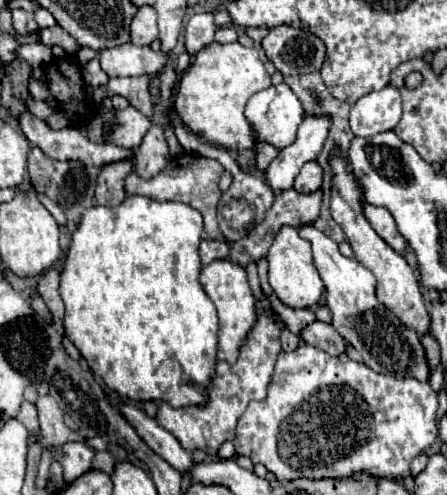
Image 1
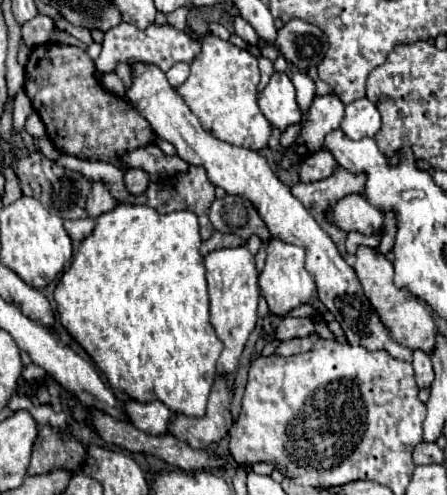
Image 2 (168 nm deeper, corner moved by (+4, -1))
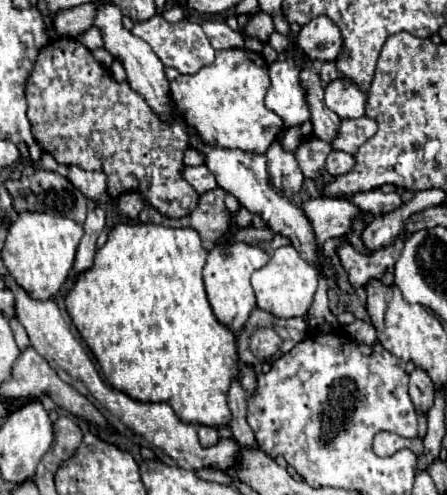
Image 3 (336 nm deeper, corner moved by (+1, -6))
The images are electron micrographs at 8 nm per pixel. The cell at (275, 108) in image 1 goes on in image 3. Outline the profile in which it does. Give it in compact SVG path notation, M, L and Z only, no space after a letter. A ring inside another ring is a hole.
M292 58L270 64L270 88L266 92L266 108L276 112L286 128L300 126L310 118L306 96L298 82L298 66Z

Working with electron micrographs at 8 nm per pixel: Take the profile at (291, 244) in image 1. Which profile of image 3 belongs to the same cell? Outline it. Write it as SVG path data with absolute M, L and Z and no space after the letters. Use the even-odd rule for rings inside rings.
M282 246L278 248L270 262L252 274L252 288L256 294L258 308L278 316L278 318L294 318L294 316L306 316L314 292L318 288L318 272L314 266L306 264L298 250L294 246Z

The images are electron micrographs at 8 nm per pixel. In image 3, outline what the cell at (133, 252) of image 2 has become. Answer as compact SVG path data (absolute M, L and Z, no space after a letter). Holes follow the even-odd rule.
M120 222L116 224L110 234L106 244L96 250L94 256L94 264L80 272L76 276L76 282L72 284L70 292L66 294L66 310L72 318L72 324L78 328L80 336L84 338L84 342L88 344L88 348L92 350L92 354L96 356L104 378L120 392L124 392L126 396L140 400L140 402L166 402L172 406L172 410L176 412L176 416L188 424L206 424L206 426L220 426L220 424L228 424L230 422L230 410L226 404L226 392L228 386L236 374L236 342L234 342L234 334L222 326L212 308L210 302L206 298L206 290L204 290L204 280L202 280L202 268L206 264L206 250L202 248L200 236L194 228L166 228L166 226L158 226L158 224L142 224L142 222Z

